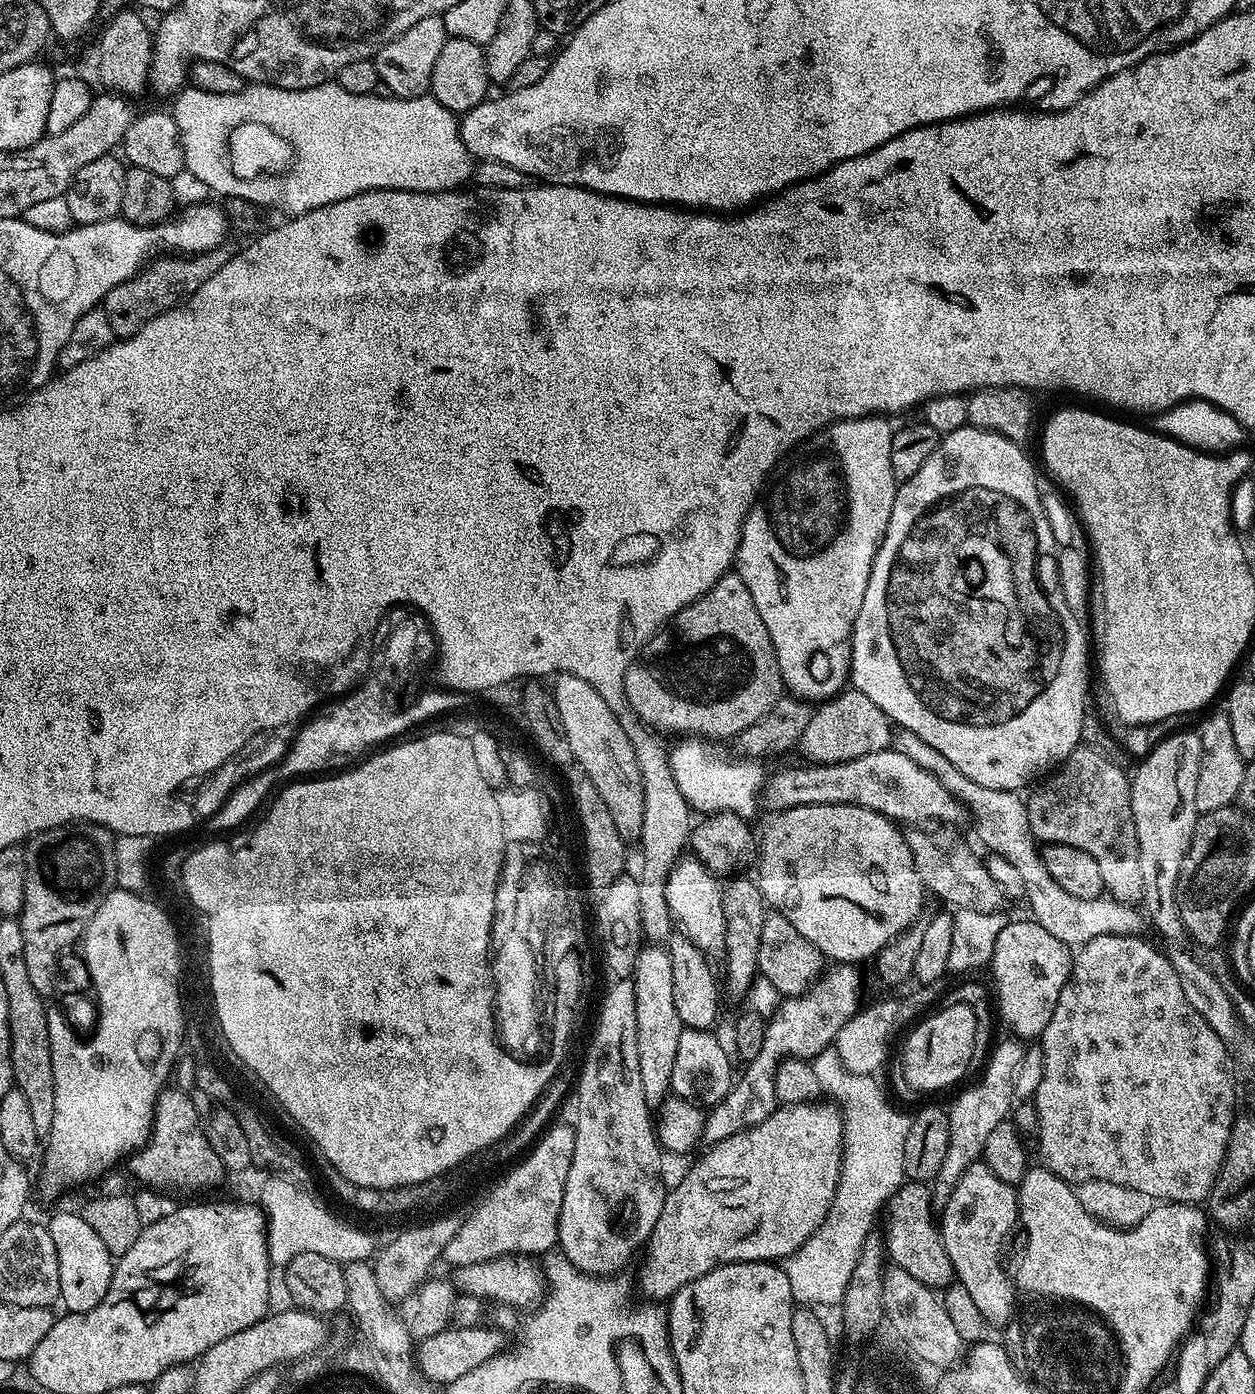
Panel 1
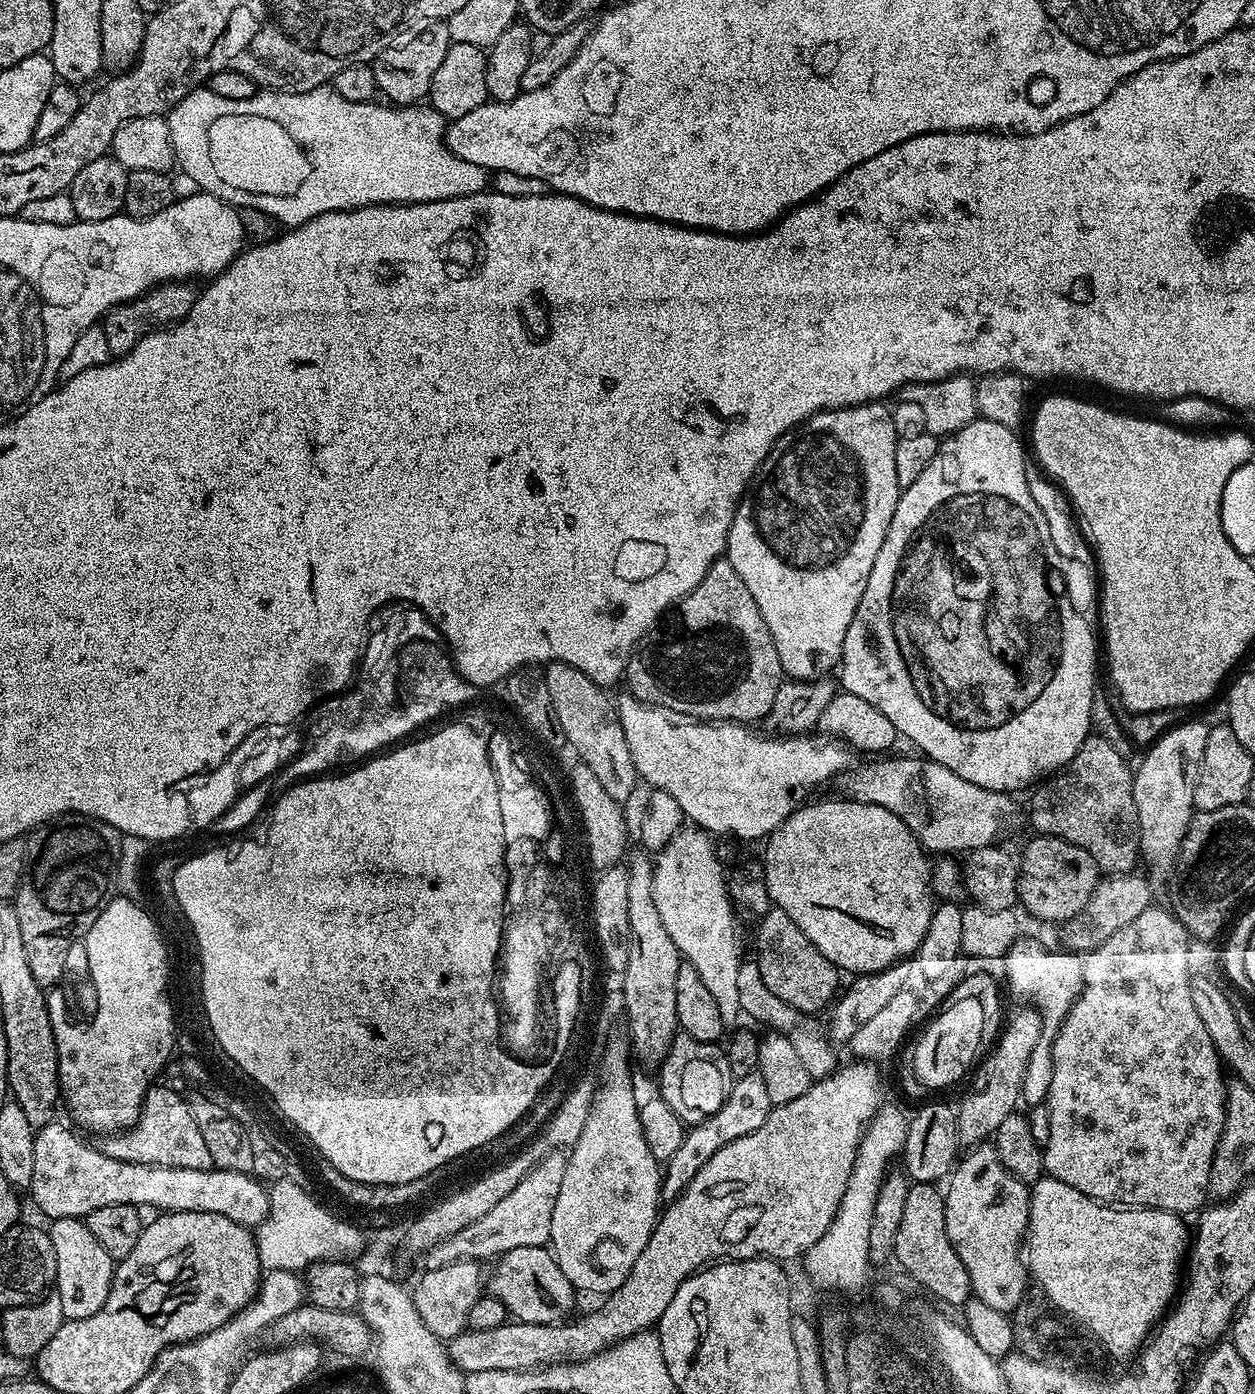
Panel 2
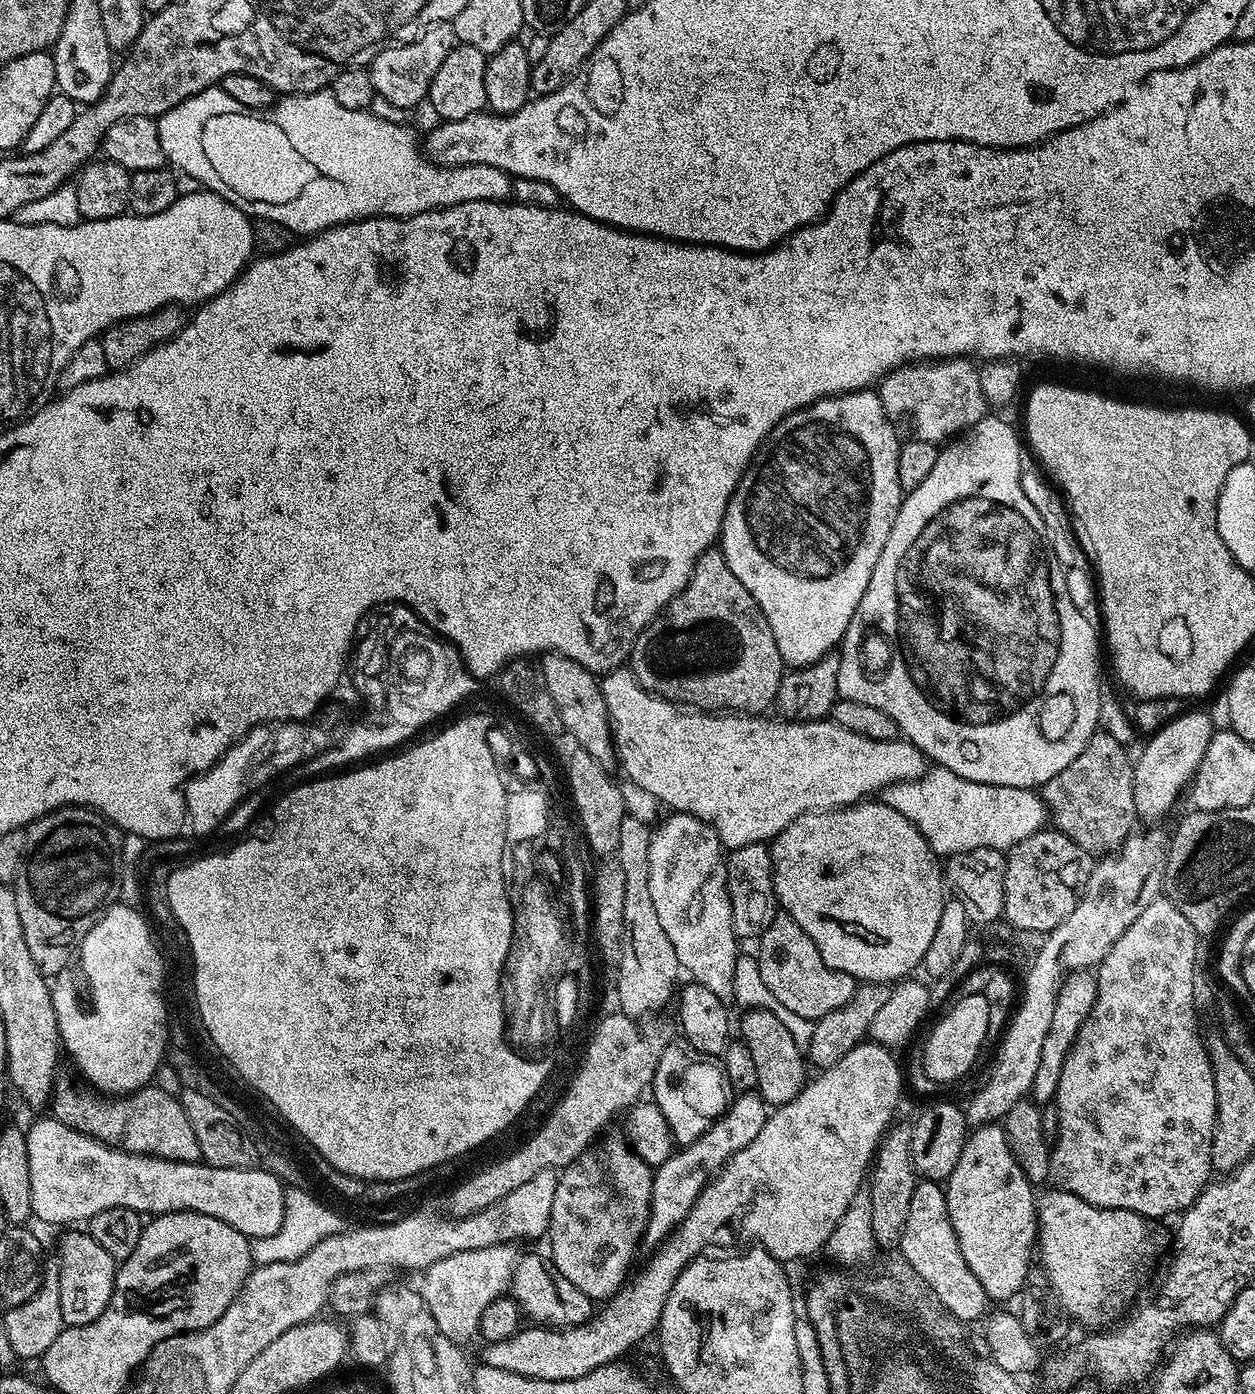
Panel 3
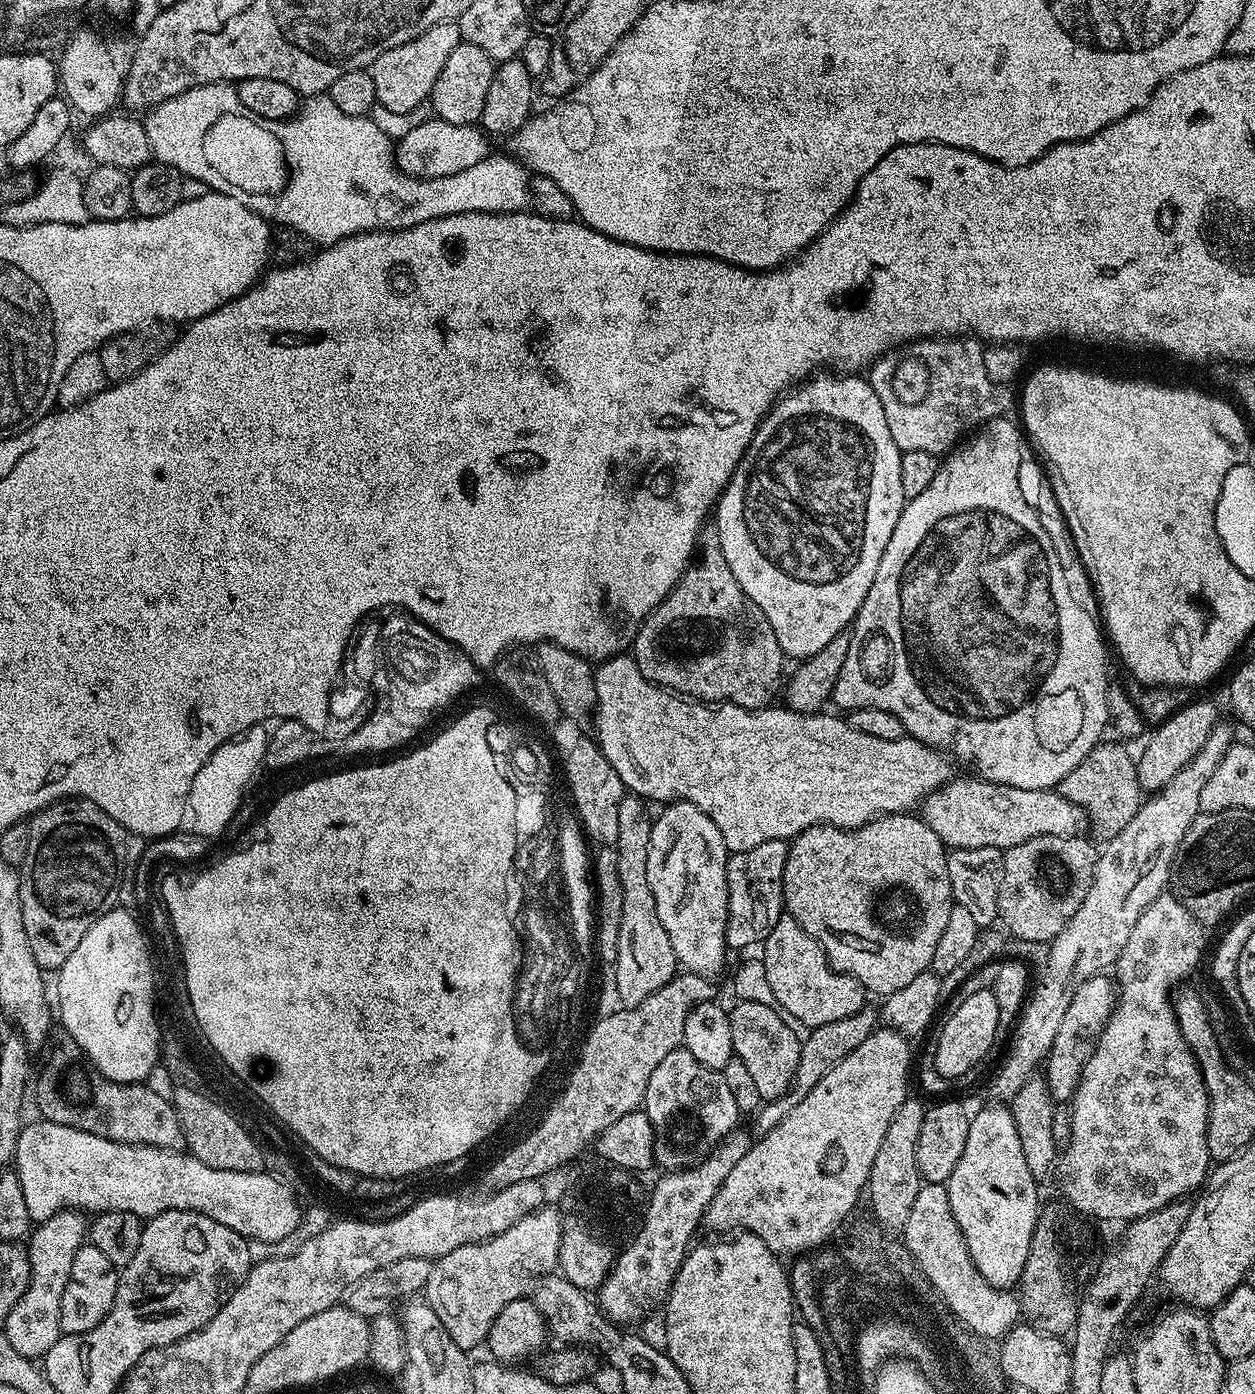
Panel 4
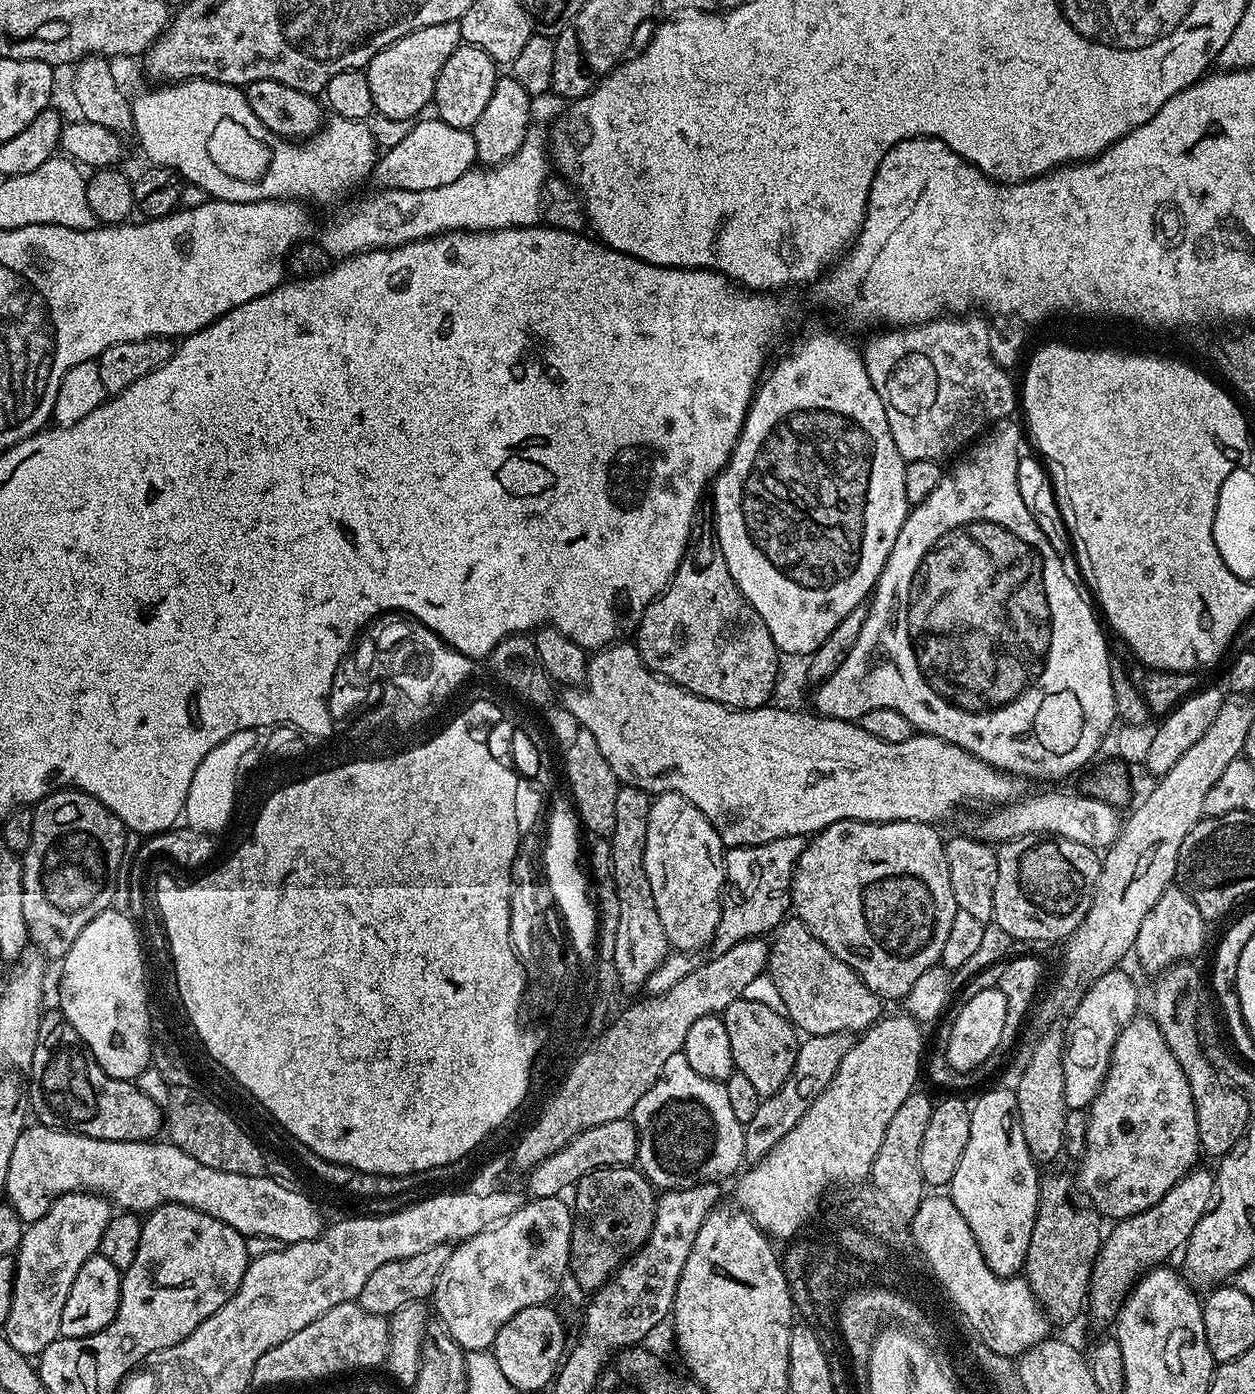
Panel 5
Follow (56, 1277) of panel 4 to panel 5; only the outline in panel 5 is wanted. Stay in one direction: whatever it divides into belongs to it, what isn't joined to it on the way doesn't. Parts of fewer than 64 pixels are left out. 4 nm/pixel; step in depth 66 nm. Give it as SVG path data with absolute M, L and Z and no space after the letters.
M67 1192L60 1196L34 1223L27 1225L19 1248L14 1253L14 1298L10 1298L10 1318L2 1325L2 1335L29 1358L39 1357L50 1342L61 1339L62 1310L70 1298L70 1286L78 1278L78 1270L93 1254L99 1253L102 1233L114 1208L95 1192Z

